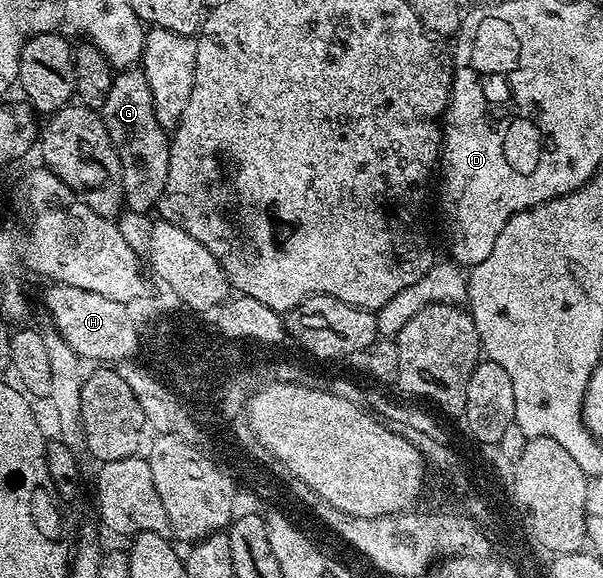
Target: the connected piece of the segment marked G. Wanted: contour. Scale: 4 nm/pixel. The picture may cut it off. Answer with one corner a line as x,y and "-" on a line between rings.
124,69
115,76
110,91
106,93
102,118
120,158
127,210
147,215
159,204
164,192
170,161
170,135
154,117
154,101
143,70

